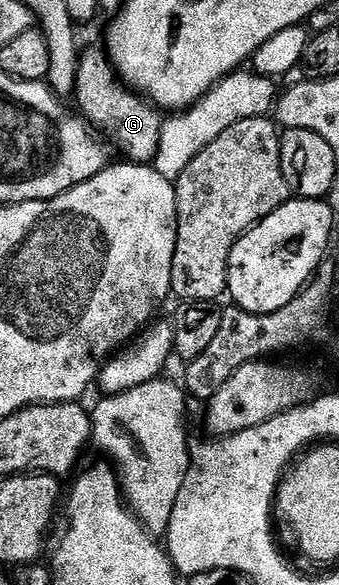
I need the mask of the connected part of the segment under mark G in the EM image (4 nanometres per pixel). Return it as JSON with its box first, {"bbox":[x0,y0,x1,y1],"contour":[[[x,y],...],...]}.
{"bbox":[73,47,164,165],"contour":[[[102,47],[91,48],[88,52],[86,49],[80,55],[73,100],[74,103],[79,103],[78,111],[83,119],[119,147],[119,152],[123,155],[120,157],[124,161],[150,165],[157,158],[164,117],[150,100],[128,88],[119,79],[119,73],[111,65],[110,56]]]}

